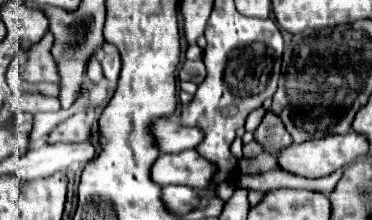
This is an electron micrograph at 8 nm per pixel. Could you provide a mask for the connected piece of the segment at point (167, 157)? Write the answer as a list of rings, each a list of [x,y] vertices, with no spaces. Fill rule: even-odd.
[[[186,150],[180,154],[162,154],[152,166],[152,178],[160,186],[184,184],[202,192],[214,192],[218,198],[228,200],[234,192],[234,182],[226,180],[212,186],[216,170],[218,168],[202,158],[196,150]]]

